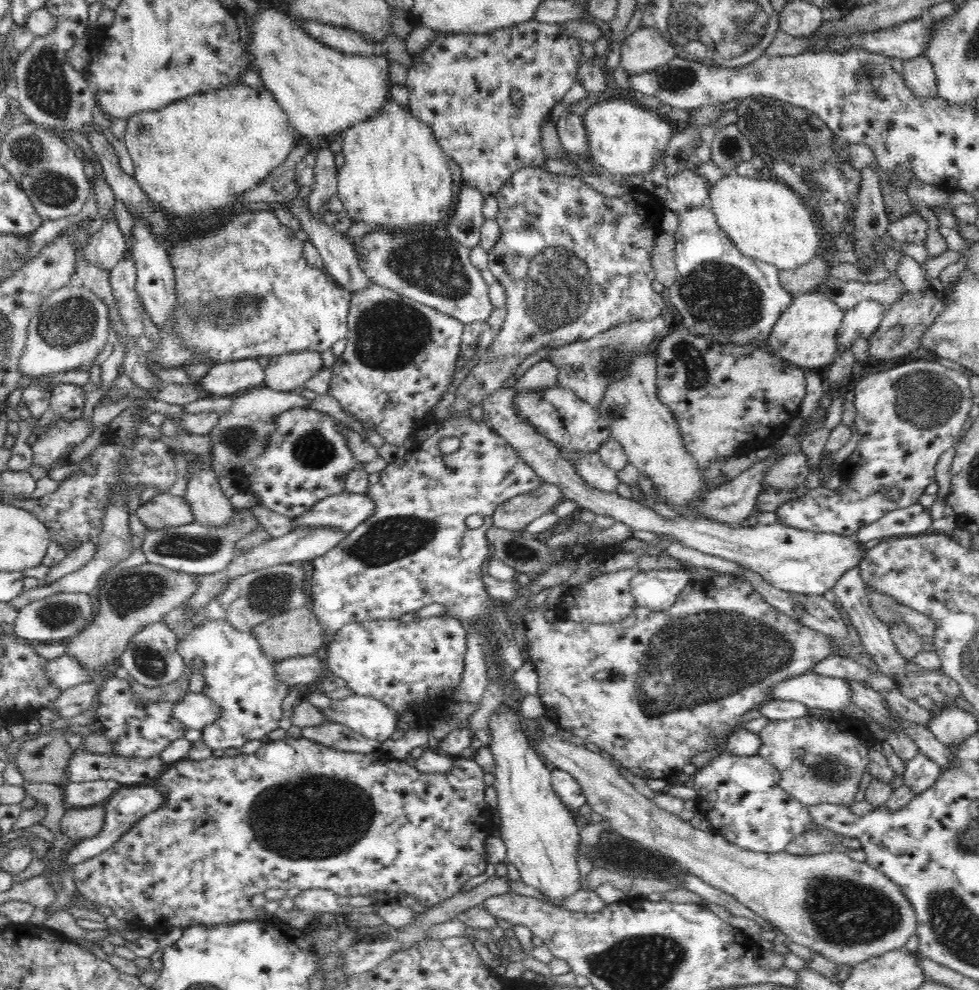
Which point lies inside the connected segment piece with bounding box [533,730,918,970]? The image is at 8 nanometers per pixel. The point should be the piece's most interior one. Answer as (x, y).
(848, 911)

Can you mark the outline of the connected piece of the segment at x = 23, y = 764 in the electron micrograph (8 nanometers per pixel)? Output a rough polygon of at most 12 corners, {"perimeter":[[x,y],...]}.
{"perimeter":[[54,729],[21,744],[25,781],[59,784],[73,754]]}

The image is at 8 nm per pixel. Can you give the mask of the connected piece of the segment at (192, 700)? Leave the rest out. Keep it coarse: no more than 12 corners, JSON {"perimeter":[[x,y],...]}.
{"perimeter":[[189,692],[172,708],[186,730],[218,720],[222,707],[204,693]]}

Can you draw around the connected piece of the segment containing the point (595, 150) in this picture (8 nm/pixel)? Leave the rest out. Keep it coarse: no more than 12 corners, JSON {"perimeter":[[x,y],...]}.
{"perimeter":[[625,99],[582,117],[587,156],[612,175],[644,175],[675,131]]}

